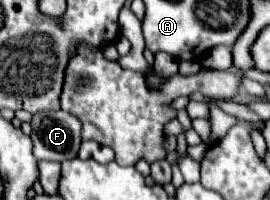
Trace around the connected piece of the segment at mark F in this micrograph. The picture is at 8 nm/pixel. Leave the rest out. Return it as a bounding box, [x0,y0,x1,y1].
[31,110,81,162]

